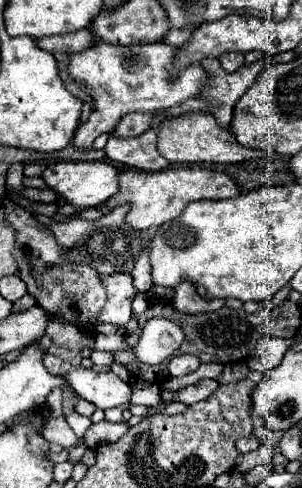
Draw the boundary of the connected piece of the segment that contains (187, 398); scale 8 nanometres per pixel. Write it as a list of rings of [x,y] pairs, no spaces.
[[[199,380],[197,384],[193,386],[187,386],[183,390],[177,390],[177,392],[169,392],[169,390],[163,390],[161,392],[161,398],[163,400],[179,400],[179,402],[185,402],[185,404],[195,404],[195,402],[201,402],[201,400],[207,400],[215,388],[217,388],[217,380]]]

